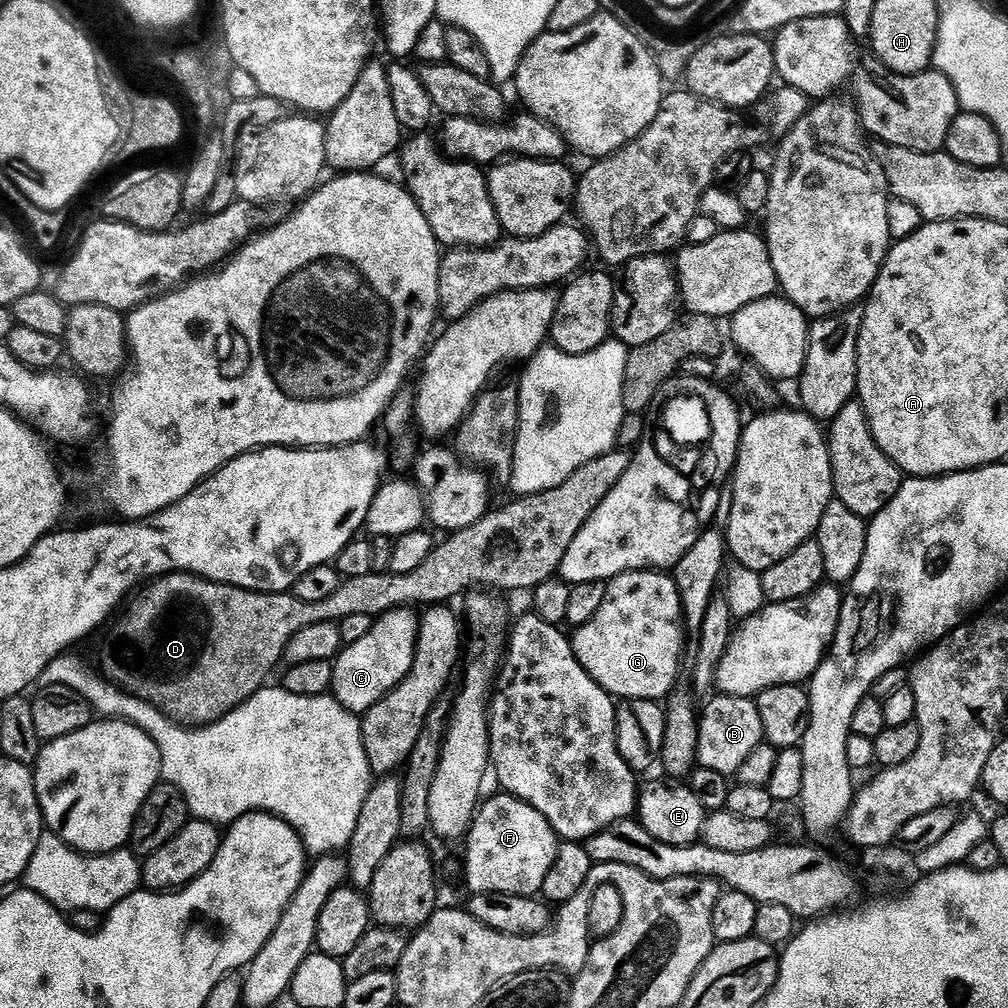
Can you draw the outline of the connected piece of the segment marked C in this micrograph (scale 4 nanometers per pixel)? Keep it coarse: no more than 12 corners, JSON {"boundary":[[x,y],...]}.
{"boundary":[[420,616],[375,617],[332,669],[331,695],[363,714],[412,669]]}

